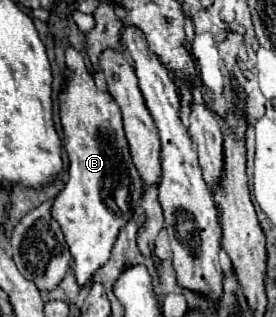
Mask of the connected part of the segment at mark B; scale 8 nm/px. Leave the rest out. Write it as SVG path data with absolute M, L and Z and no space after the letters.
M65 49L65 63L69 77L59 93L59 115L69 155L69 177L61 193L53 199L51 217L61 225L73 255L75 277L79 285L85 285L91 275L107 263L119 229L125 227L133 215L131 197L143 195L143 179L131 161L121 111L115 99L107 91L97 89L95 79L87 71L83 55L77 49Z

